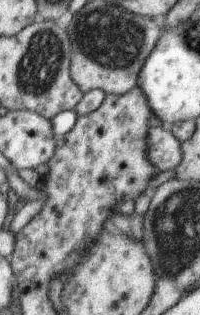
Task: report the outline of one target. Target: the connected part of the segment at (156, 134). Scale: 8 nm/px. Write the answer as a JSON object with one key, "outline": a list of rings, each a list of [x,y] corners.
{"outline":[[[160,125],[148,128],[146,136],[147,160],[158,172],[173,170],[180,162],[180,143],[171,135],[170,129],[164,130]]]}

